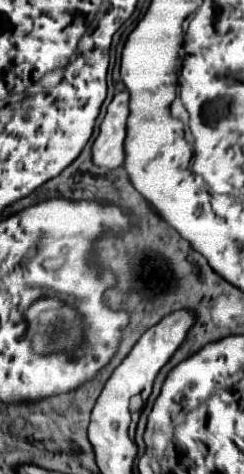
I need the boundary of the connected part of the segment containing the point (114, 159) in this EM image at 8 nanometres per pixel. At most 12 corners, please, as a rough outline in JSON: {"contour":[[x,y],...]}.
{"contour":[[121,91],[93,141],[97,167],[117,169],[123,163],[129,95]]}

